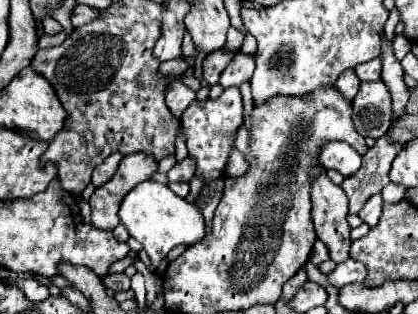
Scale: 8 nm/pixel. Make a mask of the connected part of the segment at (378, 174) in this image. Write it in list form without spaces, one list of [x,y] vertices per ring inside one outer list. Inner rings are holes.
[[[379,138],[373,148],[363,156],[361,170],[347,176],[341,184],[349,198],[349,214],[359,214],[369,196],[379,194],[389,184],[389,168],[393,158],[399,154],[401,144],[393,144],[387,138]]]

